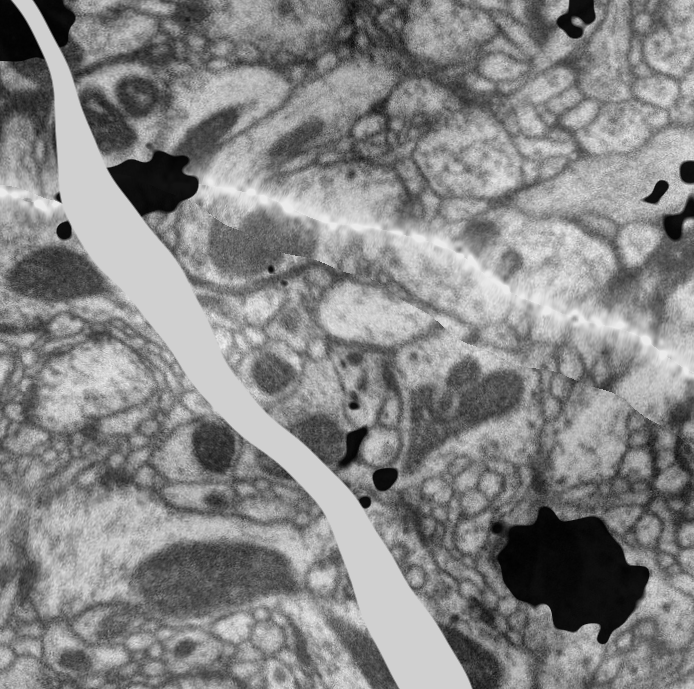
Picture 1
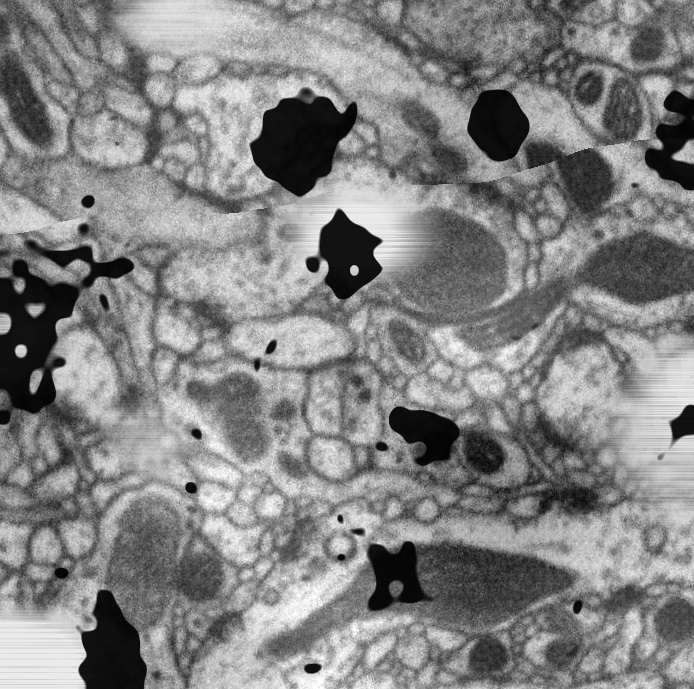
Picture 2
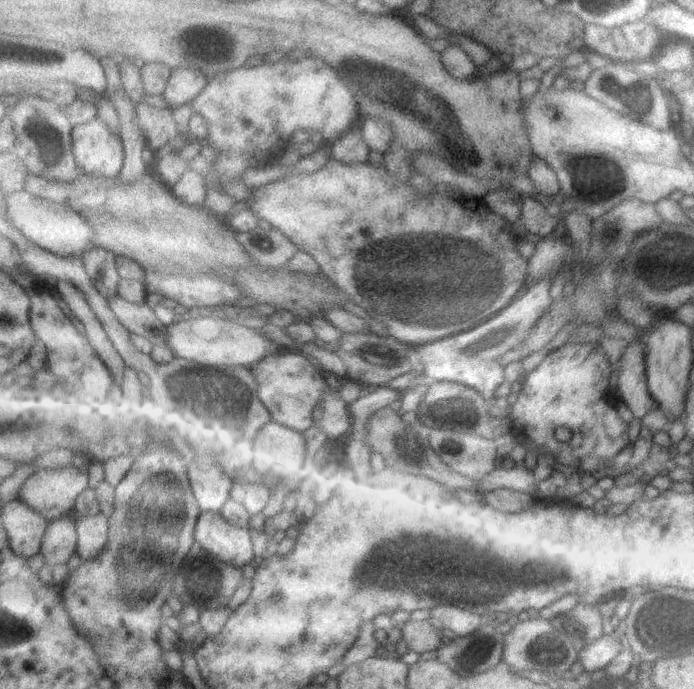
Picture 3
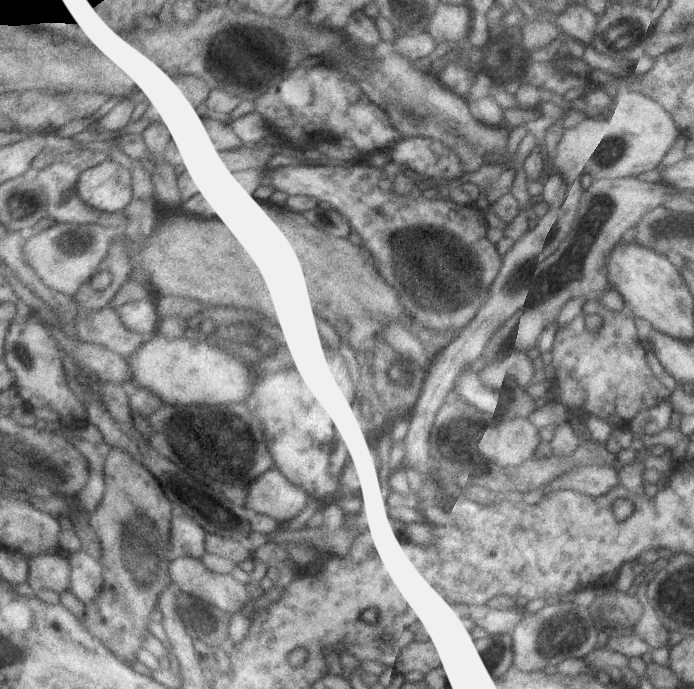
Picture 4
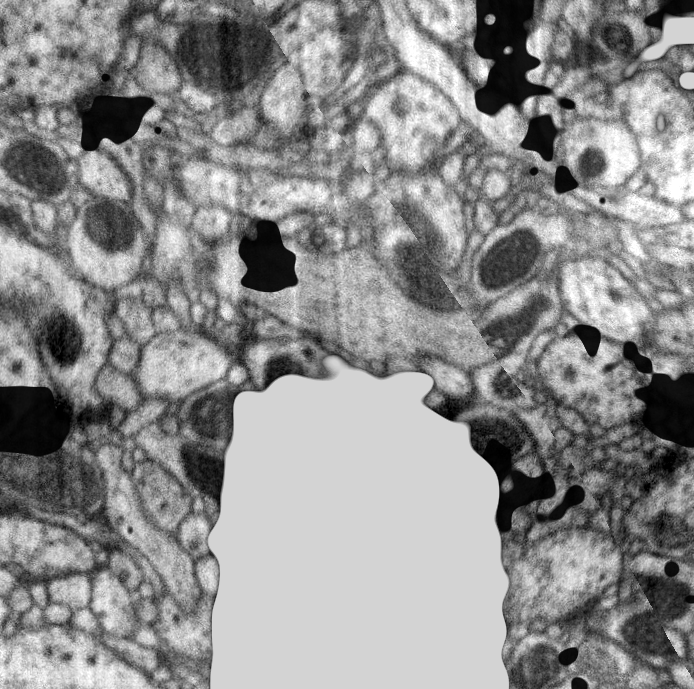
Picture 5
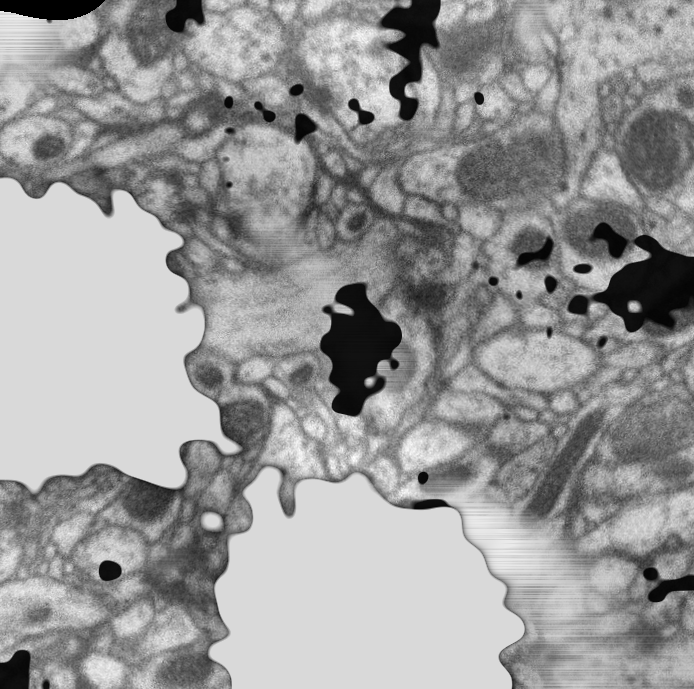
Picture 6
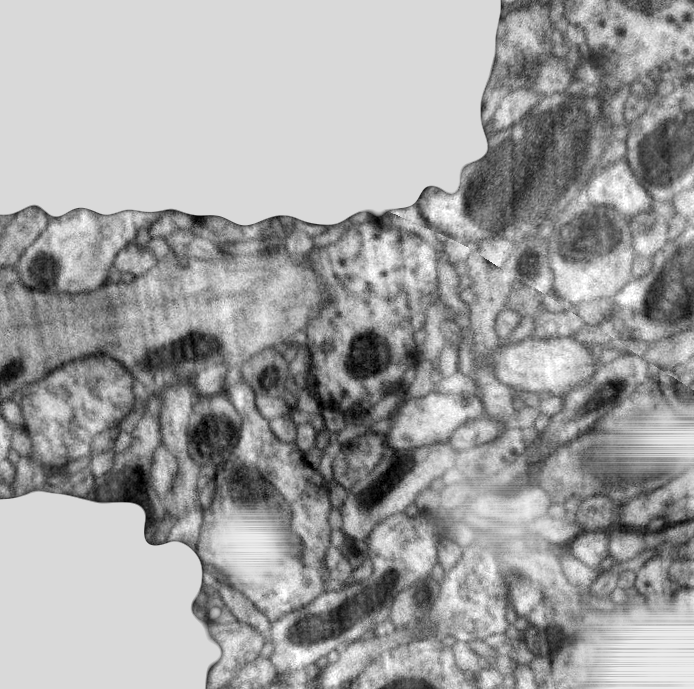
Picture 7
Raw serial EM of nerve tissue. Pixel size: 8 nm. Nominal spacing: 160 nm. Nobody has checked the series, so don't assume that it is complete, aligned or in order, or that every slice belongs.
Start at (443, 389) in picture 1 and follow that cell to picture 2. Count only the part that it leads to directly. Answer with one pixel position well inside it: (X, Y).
(254, 416)

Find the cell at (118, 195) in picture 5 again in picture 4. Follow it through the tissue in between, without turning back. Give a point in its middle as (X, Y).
(107, 186)

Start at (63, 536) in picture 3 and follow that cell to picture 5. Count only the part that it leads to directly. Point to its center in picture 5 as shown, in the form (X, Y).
(76, 591)

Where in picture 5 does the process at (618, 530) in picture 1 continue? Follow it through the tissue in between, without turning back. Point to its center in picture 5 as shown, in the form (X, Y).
(113, 600)

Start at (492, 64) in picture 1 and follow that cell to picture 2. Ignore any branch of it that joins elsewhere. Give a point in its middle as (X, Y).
(197, 69)

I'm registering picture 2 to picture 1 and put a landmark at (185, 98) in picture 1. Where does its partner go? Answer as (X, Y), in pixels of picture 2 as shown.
(548, 107)

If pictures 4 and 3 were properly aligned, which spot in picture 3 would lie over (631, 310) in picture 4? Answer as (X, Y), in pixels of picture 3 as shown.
(623, 354)

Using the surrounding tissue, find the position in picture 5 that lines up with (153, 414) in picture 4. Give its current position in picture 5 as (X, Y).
(169, 402)

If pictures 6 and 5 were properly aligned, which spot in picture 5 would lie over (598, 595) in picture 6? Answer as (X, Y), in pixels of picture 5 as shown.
(93, 609)

